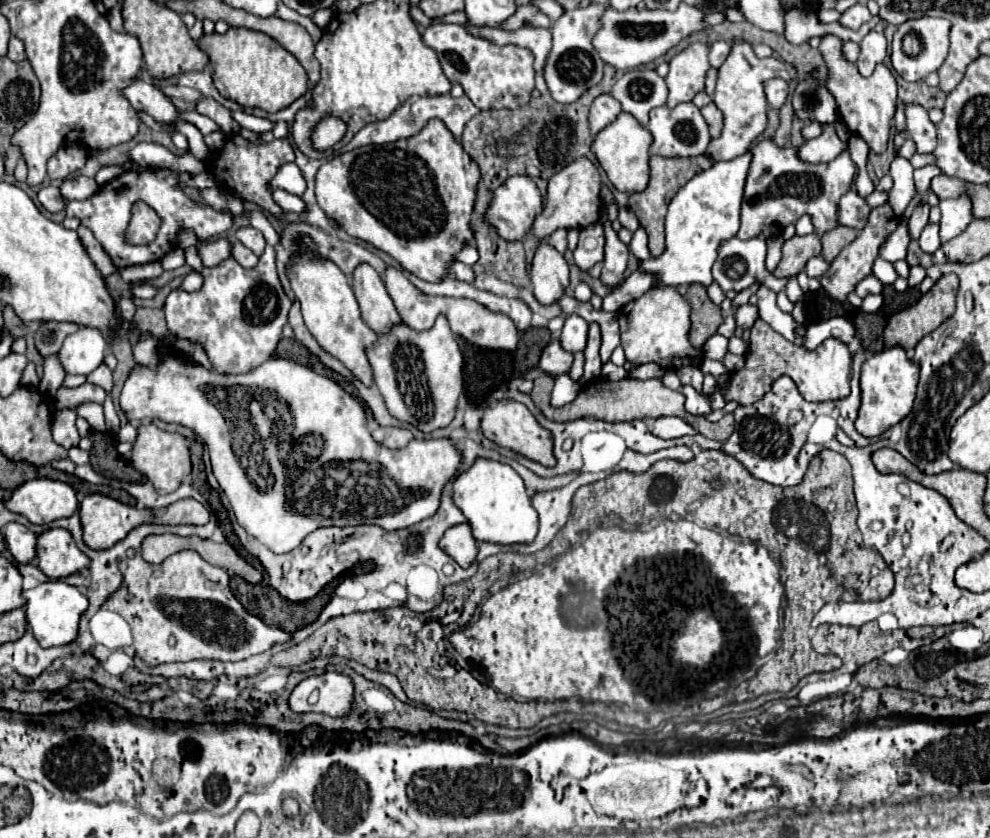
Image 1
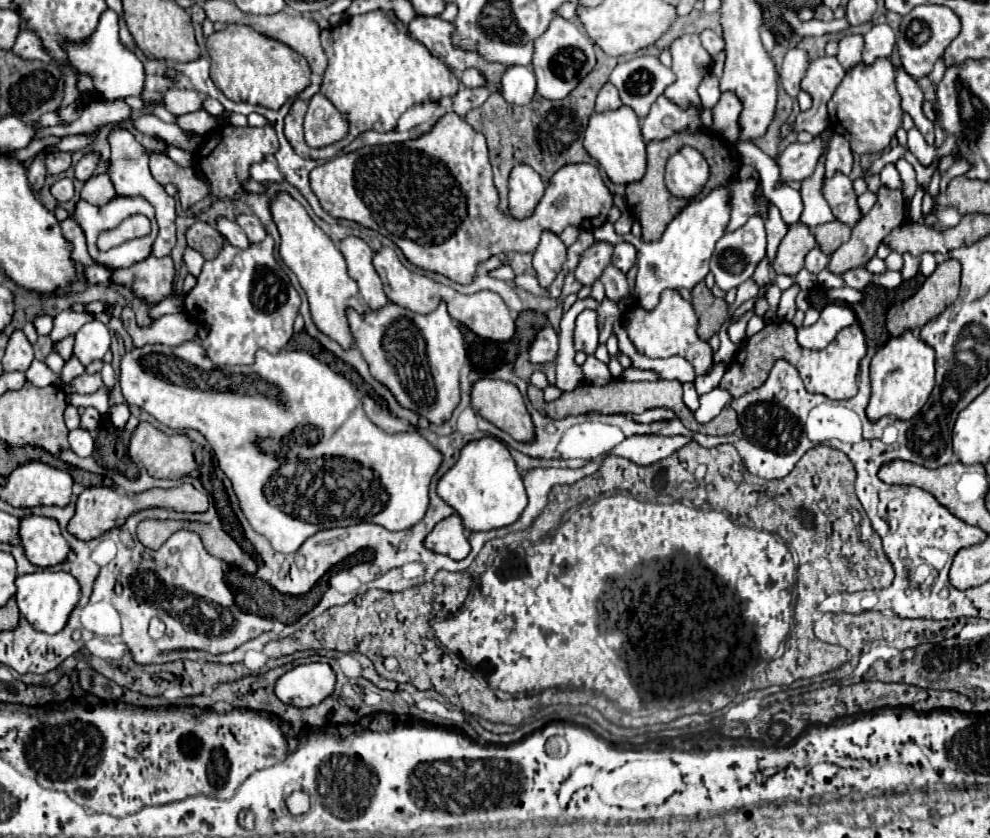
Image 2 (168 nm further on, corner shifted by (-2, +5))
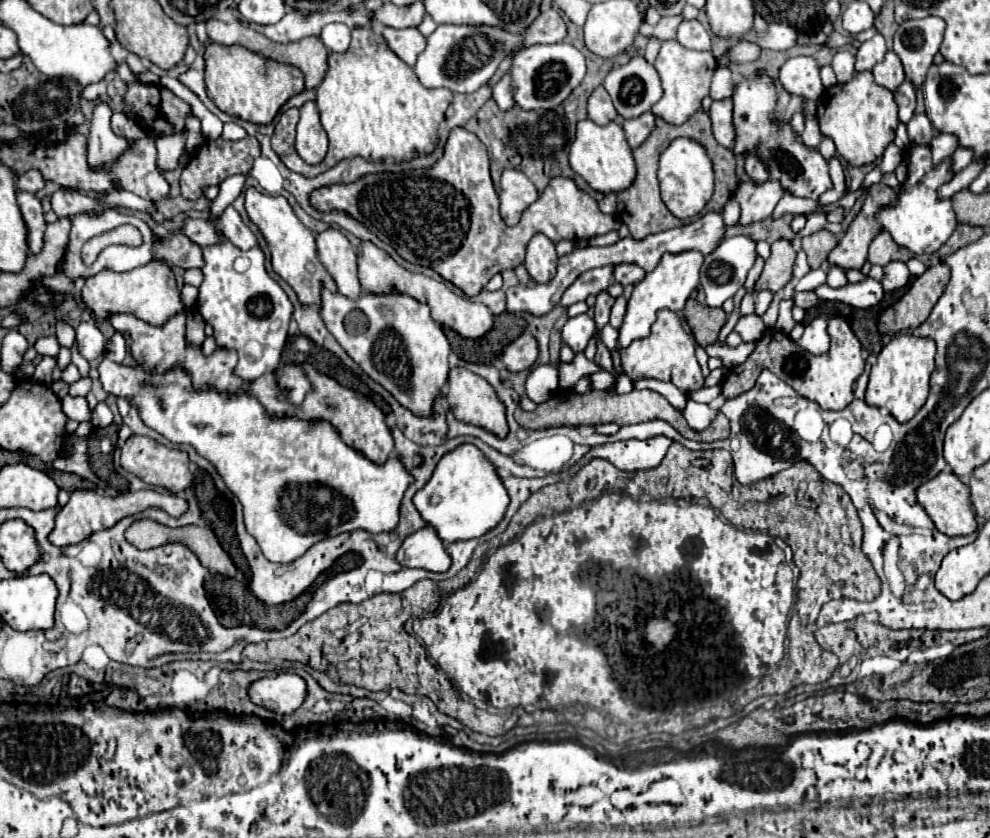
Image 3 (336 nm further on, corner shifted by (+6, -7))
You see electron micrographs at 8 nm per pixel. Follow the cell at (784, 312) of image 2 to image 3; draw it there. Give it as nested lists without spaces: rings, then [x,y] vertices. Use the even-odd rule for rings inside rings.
[[[813,269],[813,271],[809,271],[799,283],[797,283],[797,291],[813,291],[815,287],[819,287],[819,285],[823,285],[825,283],[825,277],[827,277],[827,273],[825,273],[825,269]]]

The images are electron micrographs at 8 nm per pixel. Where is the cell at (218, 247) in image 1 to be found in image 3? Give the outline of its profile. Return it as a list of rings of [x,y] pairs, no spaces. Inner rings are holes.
[[[173,233],[163,239],[153,235],[153,259],[159,259],[167,263],[169,267],[201,267],[203,265],[203,255],[201,247],[189,241],[183,233]]]

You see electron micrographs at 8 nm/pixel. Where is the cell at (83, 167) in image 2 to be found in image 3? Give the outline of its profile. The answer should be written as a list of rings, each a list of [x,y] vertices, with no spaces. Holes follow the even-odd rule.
[[[97,101],[89,129],[89,163],[91,167],[111,165],[127,147],[129,141],[111,131],[113,109],[105,101]]]

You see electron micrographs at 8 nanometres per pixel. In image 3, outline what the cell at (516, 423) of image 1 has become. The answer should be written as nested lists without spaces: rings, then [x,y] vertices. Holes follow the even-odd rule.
[[[453,367],[449,371],[449,381],[447,381],[449,389],[447,389],[447,401],[449,401],[449,409],[455,415],[455,419],[465,421],[465,423],[473,423],[479,427],[485,427],[487,431],[505,437],[507,435],[507,421],[505,421],[505,407],[499,401],[497,393],[493,391],[493,387],[479,375],[467,371],[465,367]]]

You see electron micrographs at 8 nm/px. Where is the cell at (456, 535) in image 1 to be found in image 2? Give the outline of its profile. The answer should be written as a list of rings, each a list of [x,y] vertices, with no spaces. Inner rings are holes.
[[[451,515],[435,525],[435,529],[427,535],[425,547],[449,555],[455,561],[461,561],[469,555],[471,545],[467,539],[467,531],[463,529],[463,521],[459,515]]]

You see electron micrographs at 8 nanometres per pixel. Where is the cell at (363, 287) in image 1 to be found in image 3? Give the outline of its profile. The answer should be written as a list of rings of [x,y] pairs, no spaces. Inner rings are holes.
[[[325,229],[315,237],[319,261],[335,279],[337,289],[355,299],[361,295],[361,283],[357,279],[357,255],[349,239],[339,229]]]

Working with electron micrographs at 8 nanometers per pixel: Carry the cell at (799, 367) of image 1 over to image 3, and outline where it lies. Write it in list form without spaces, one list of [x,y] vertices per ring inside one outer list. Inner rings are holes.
[[[831,317],[827,323],[827,333],[831,337],[829,351],[823,355],[813,355],[813,353],[799,349],[791,341],[789,335],[785,335],[777,329],[765,331],[763,337],[759,339],[755,351],[747,357],[747,361],[733,367],[727,373],[725,381],[721,383],[723,395],[727,399],[733,399],[733,397],[749,391],[755,385],[759,373],[763,369],[771,369],[771,373],[775,373],[779,379],[783,379],[787,385],[791,385],[797,393],[819,403],[821,409],[833,409],[833,411],[845,409],[853,401],[853,383],[857,381],[857,377],[863,373],[863,367],[865,367],[865,361],[861,357],[861,343],[843,317]]]

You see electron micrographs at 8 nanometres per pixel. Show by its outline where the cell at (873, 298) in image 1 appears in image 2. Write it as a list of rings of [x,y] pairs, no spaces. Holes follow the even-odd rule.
[[[845,287],[845,289],[827,289],[827,295],[835,301],[845,301],[849,305],[855,305],[855,303],[861,303],[865,299],[863,291],[857,291],[857,289],[851,289],[851,287]]]

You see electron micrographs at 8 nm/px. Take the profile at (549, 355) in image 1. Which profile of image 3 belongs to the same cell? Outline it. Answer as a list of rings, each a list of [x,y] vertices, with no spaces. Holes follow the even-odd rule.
[[[525,331],[503,349],[501,363],[509,371],[523,371],[535,363],[537,355],[539,355],[537,341],[533,339],[533,335],[529,331]]]

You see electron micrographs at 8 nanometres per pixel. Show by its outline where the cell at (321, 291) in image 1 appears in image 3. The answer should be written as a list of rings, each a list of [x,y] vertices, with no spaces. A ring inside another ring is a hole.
[[[247,187],[245,191],[245,211],[251,219],[251,223],[261,231],[261,235],[267,241],[267,247],[271,251],[271,263],[273,271],[281,275],[297,293],[299,301],[303,305],[319,305],[319,291],[321,287],[327,287],[335,291],[335,281],[323,267],[323,263],[317,257],[315,249],[315,235],[309,231],[291,209],[289,201],[281,195],[269,195],[261,193],[255,187]]]

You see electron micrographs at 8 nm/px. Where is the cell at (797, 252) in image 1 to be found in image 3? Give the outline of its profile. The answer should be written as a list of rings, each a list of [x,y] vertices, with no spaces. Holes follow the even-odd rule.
[[[787,239],[775,241],[771,245],[771,257],[765,261],[763,273],[755,283],[755,291],[783,289],[793,277],[793,263],[795,263],[795,251],[791,243]]]

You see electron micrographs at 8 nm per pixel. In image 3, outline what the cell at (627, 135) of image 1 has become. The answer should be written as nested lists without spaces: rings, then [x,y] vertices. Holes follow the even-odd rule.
[[[591,119],[579,121],[575,141],[569,151],[569,163],[571,163],[571,169],[591,185],[591,189],[601,193],[617,193],[621,189],[627,189],[631,187],[637,175],[633,153],[625,139],[625,131],[615,121],[607,125],[595,125]]]

